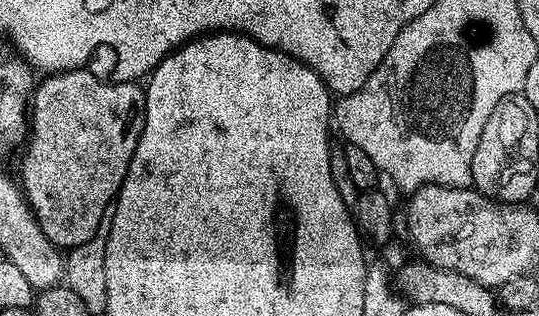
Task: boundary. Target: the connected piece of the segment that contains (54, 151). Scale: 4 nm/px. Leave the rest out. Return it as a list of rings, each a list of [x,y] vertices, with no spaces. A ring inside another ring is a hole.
[[[88,70],[58,71],[37,82],[30,106],[30,130],[26,140],[28,152],[20,159],[18,183],[28,206],[36,215],[42,233],[46,233],[49,241],[61,249],[86,245],[86,241],[98,233],[102,217],[109,214],[120,194],[134,149],[144,132],[145,88],[141,84],[139,87],[136,81],[107,83]]]

